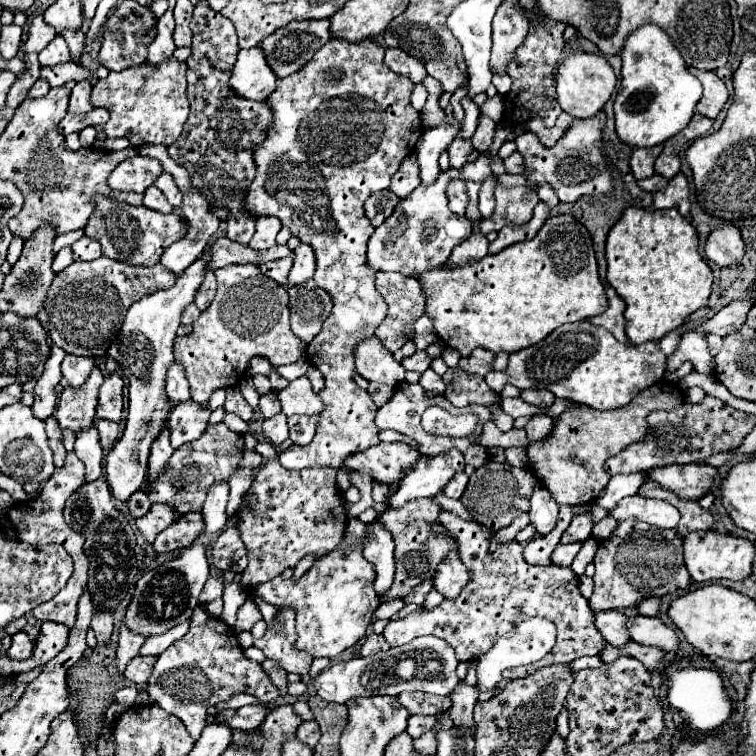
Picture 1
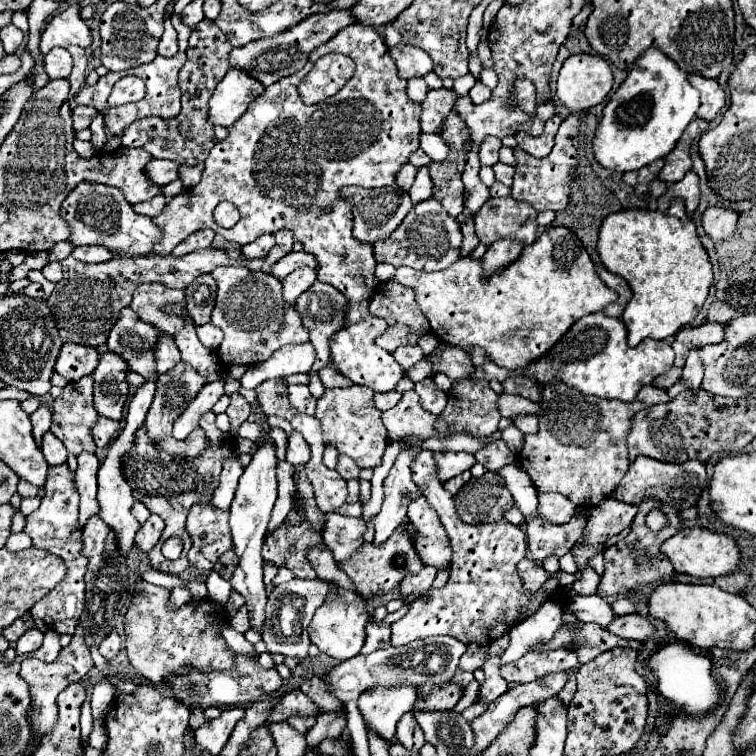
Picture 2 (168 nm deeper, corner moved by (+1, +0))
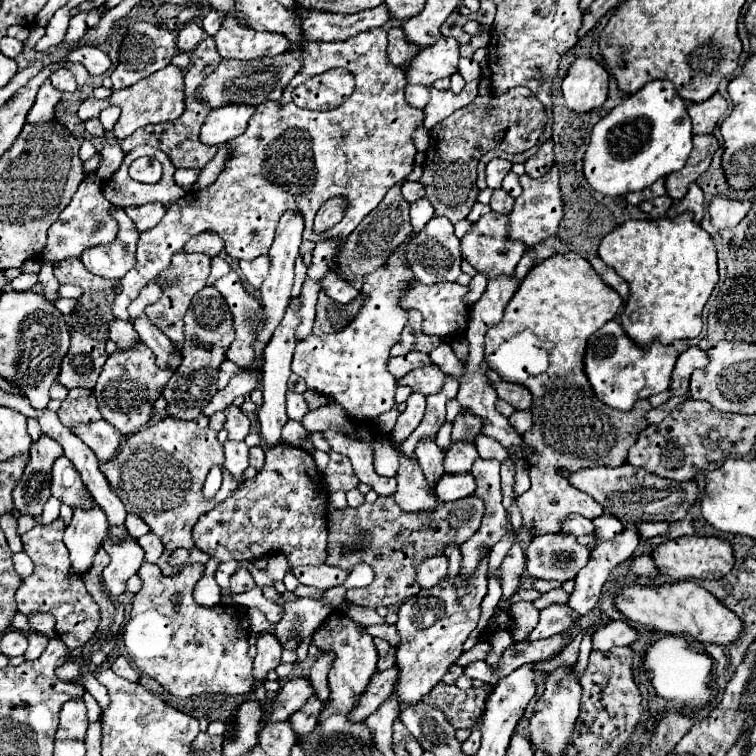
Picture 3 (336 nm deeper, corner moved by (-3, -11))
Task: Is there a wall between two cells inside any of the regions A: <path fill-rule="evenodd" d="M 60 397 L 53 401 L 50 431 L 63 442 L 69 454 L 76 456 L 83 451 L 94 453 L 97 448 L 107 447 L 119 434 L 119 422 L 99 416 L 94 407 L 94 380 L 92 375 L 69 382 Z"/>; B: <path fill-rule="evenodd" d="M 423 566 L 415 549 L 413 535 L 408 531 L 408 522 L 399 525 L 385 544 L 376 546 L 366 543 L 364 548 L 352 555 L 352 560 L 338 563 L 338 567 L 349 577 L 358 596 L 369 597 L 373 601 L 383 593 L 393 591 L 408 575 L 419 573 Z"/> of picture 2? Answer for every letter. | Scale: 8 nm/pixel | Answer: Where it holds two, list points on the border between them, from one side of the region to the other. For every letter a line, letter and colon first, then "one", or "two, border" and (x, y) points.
A: two, border (99, 416), (91, 430), (94, 443), (98, 447)
B: one

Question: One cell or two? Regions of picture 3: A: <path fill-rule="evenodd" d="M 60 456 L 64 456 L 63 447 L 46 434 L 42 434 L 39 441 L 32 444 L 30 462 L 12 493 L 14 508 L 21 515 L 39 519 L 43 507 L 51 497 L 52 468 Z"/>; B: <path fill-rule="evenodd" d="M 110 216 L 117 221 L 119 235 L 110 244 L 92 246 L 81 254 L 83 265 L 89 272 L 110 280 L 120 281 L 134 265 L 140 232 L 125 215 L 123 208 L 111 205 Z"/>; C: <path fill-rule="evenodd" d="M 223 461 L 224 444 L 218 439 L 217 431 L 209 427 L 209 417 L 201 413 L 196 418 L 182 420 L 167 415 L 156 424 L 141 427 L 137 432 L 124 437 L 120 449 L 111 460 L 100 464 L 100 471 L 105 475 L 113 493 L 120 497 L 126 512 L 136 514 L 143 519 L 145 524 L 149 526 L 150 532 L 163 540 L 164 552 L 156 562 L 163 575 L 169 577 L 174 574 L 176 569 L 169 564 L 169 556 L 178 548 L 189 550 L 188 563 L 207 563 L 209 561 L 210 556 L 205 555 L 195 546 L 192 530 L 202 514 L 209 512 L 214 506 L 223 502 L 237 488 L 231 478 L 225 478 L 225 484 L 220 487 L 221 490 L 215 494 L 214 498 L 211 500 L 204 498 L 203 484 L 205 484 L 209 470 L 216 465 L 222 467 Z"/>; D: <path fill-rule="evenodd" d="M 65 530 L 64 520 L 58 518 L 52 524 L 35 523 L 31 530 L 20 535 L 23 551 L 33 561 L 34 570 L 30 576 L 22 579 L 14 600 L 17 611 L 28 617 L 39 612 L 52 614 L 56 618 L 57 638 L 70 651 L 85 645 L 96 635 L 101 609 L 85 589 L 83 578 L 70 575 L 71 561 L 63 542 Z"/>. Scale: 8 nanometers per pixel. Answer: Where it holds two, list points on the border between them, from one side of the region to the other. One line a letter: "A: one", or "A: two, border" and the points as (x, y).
A: one
B: one
C: one
D: one

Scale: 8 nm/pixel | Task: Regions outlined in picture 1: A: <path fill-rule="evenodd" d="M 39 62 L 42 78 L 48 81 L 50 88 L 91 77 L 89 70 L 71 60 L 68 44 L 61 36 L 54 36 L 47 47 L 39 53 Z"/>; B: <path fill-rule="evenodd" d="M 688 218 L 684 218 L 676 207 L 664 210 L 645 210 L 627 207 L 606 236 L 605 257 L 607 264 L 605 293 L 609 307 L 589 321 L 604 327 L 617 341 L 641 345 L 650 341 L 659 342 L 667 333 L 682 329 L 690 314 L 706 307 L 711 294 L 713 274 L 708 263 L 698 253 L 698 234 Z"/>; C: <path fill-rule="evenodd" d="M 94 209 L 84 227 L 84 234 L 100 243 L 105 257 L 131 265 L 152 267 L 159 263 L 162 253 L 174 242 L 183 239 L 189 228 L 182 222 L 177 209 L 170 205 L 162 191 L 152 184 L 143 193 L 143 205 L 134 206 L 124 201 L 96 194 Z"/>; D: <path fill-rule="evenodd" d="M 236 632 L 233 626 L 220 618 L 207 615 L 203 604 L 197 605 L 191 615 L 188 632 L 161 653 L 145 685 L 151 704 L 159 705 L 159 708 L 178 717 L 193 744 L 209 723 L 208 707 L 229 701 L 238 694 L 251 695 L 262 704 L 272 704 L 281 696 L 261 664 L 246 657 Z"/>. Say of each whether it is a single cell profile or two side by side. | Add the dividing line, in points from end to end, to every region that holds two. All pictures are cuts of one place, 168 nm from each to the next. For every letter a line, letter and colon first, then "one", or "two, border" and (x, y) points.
A: two, border (70, 60), (65, 63), (44, 66), (42, 68)
B: two, border (608, 284), (625, 302), (623, 312), (624, 331), (628, 342)
C: two, border (143, 203), (148, 208), (152, 208), (157, 212), (175, 212)
D: one

